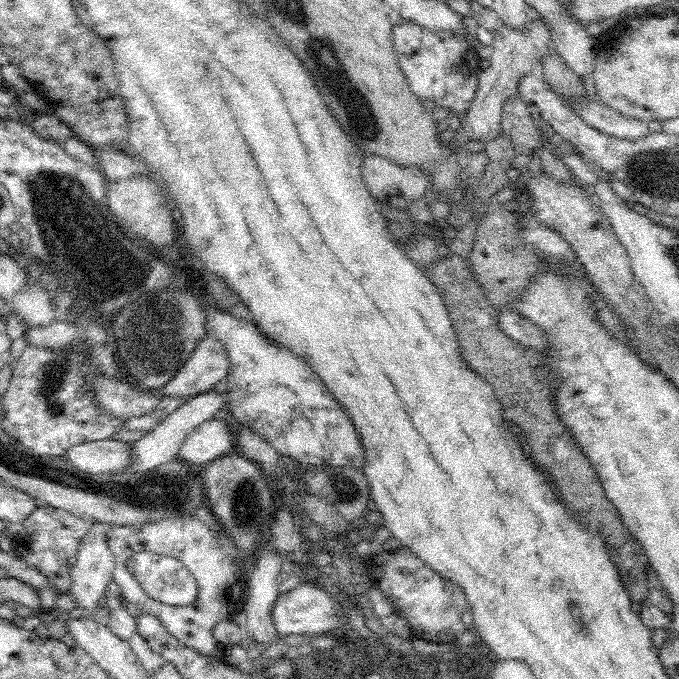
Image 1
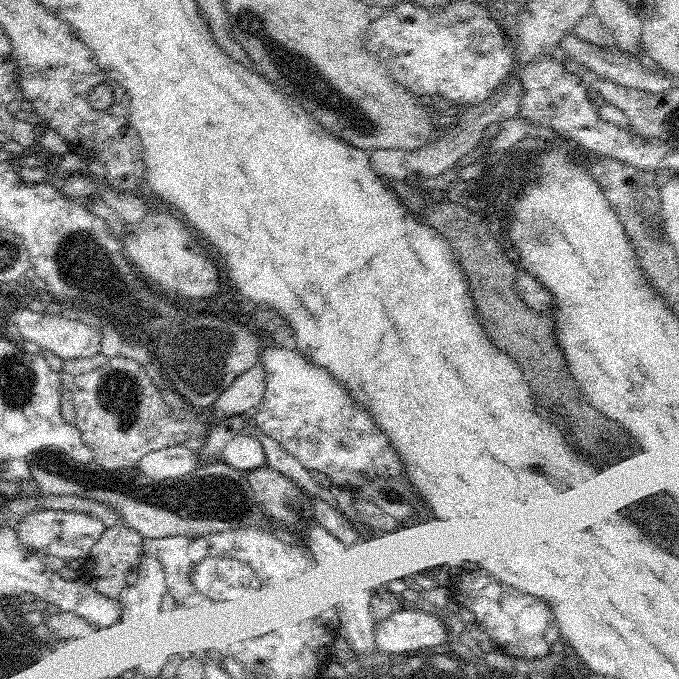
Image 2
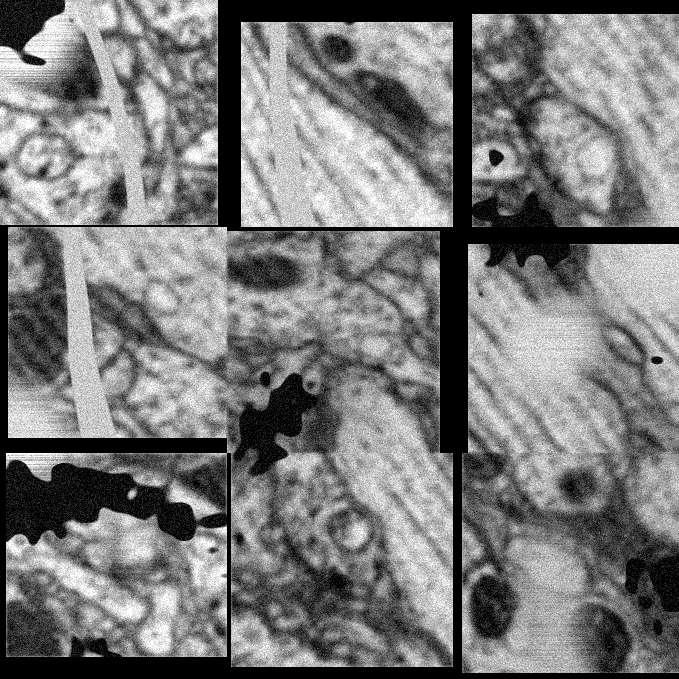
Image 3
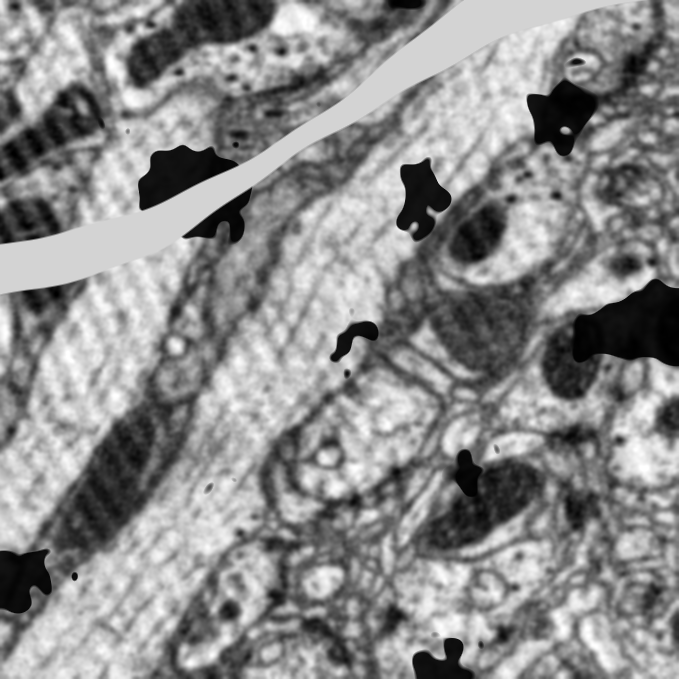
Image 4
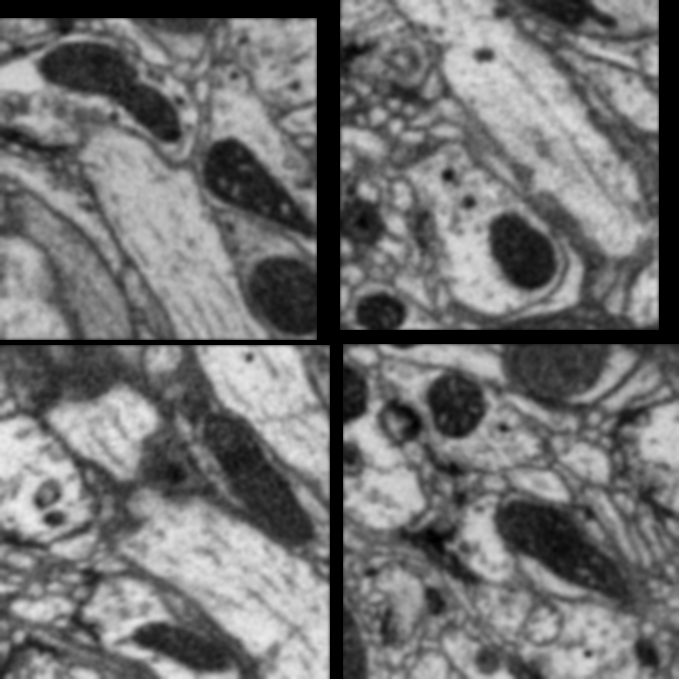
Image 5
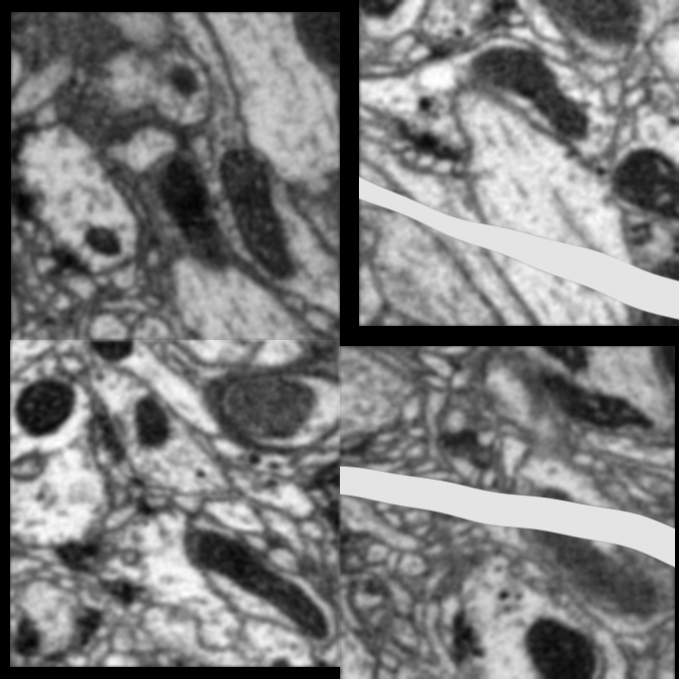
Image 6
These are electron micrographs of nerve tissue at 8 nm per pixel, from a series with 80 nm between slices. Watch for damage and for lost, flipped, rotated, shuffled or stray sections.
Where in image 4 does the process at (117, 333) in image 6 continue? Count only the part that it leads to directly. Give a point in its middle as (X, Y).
(320, 583)

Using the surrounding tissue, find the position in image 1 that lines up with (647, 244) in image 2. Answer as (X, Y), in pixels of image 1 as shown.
(618, 287)

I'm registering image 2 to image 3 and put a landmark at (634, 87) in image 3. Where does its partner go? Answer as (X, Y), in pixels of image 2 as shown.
(559, 562)

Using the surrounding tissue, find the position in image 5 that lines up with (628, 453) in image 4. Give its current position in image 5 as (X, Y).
(395, 490)

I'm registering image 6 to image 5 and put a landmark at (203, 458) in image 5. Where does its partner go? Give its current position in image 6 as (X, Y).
(218, 194)

